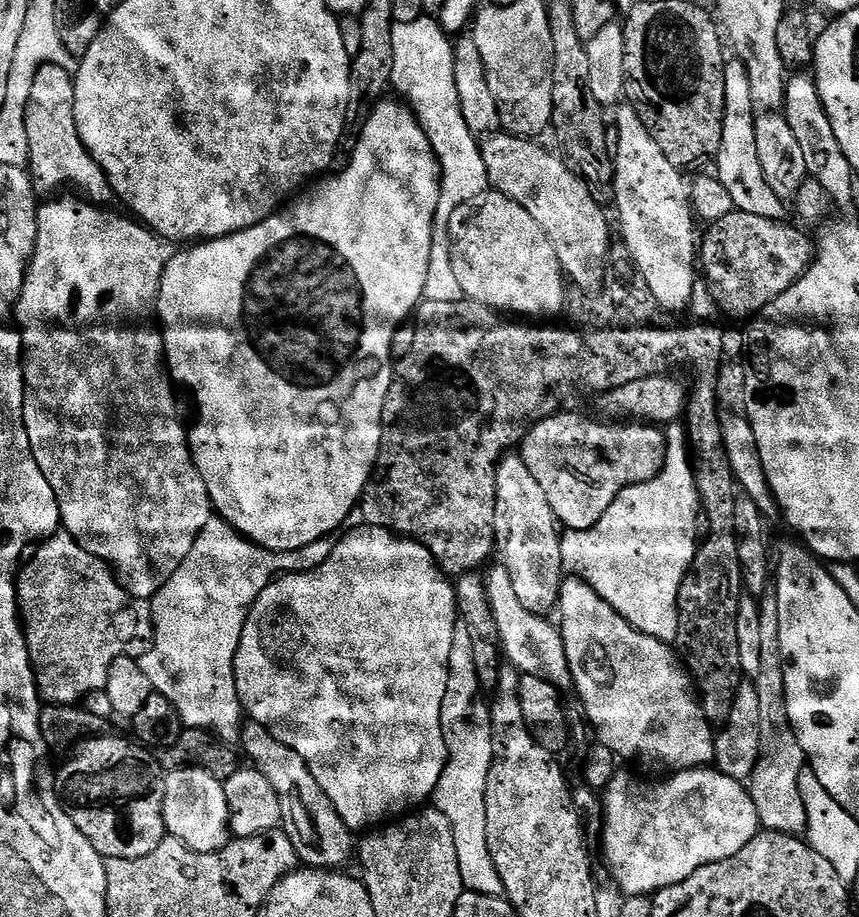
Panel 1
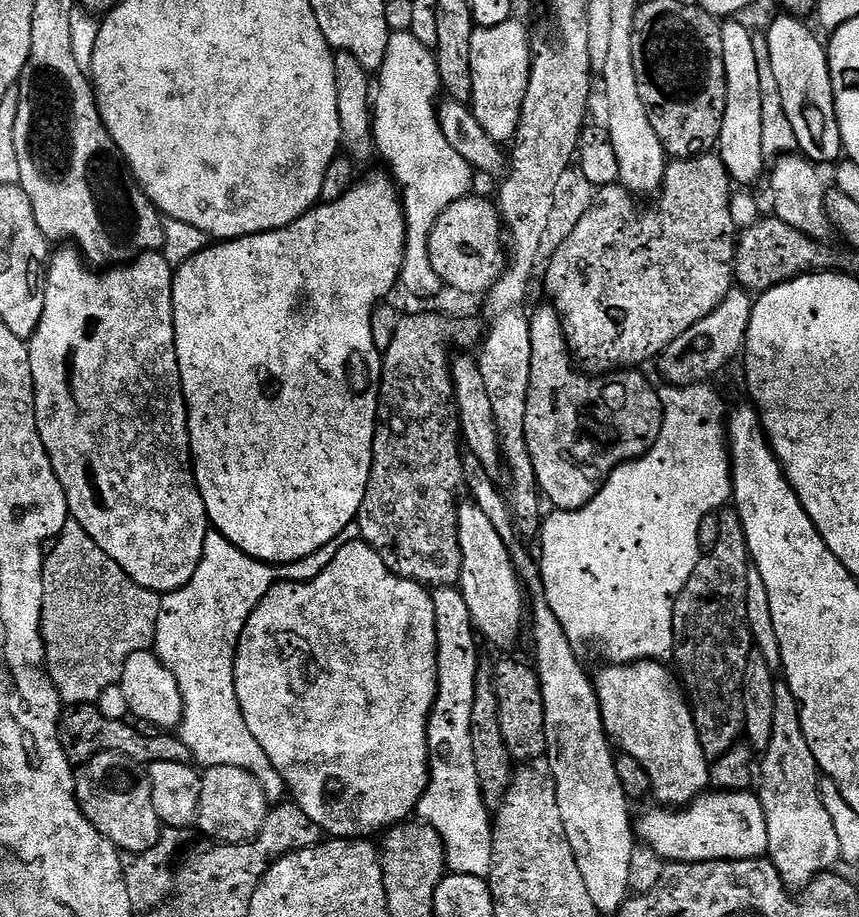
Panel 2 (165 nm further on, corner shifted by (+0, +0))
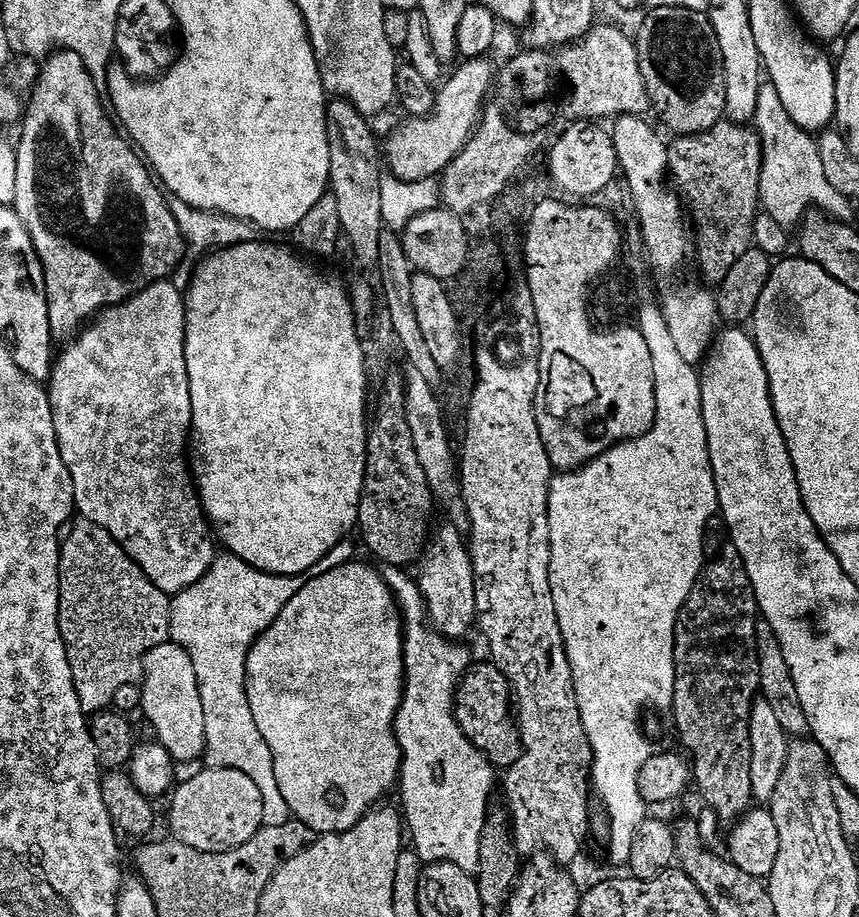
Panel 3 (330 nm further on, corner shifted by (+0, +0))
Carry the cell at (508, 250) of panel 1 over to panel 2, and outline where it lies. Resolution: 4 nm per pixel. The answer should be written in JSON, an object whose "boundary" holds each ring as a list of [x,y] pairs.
{"boundary":[[[476,195],[463,196],[458,202],[442,210],[442,218],[438,218],[430,236],[430,266],[434,266],[434,274],[438,274],[441,285],[454,287],[480,298],[495,286],[506,267],[506,229],[500,218],[499,207],[493,201],[491,204]]]}

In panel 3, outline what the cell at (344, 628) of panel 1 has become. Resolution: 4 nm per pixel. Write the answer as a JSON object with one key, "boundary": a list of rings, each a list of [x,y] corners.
{"boundary":[[[349,562],[339,564],[321,576],[305,579],[302,590],[286,602],[282,614],[274,618],[274,622],[252,644],[246,662],[246,690],[250,702],[250,714],[254,714],[254,722],[258,722],[258,734],[270,746],[270,754],[274,758],[274,778],[278,778],[278,790],[282,790],[282,798],[286,798],[286,806],[290,806],[293,817],[302,821],[314,834],[331,834],[345,832],[353,828],[368,811],[377,807],[388,791],[397,787],[400,778],[400,747],[396,741],[394,725],[400,701],[404,699],[404,622],[400,605],[392,595],[383,575],[375,572],[368,564]]]}

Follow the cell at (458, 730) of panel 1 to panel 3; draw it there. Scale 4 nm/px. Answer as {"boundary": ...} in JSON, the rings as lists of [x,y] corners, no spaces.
{"boundary":[[[391,566],[383,569],[382,575],[388,587],[392,590],[392,595],[396,597],[397,604],[400,605],[402,619],[404,622],[404,699],[400,701],[400,708],[396,712],[396,723],[394,731],[396,733],[396,741],[400,747],[400,778],[398,781],[398,793],[400,792],[400,804],[402,809],[402,820],[406,825],[406,832],[412,835],[411,847],[417,856],[420,857],[424,864],[441,864],[442,862],[450,862],[454,866],[458,866],[458,870],[466,870],[475,874],[478,870],[478,842],[482,842],[482,826],[486,822],[490,811],[490,803],[488,799],[492,796],[492,775],[494,769],[492,763],[477,750],[477,748],[469,742],[460,732],[460,728],[456,724],[456,688],[460,684],[460,680],[468,671],[473,663],[474,657],[463,648],[463,643],[453,642],[446,636],[441,636],[435,628],[432,627],[428,619],[428,607],[424,604],[424,599],[420,593],[419,583],[415,579],[408,577],[409,573],[403,568],[393,568]]]}

